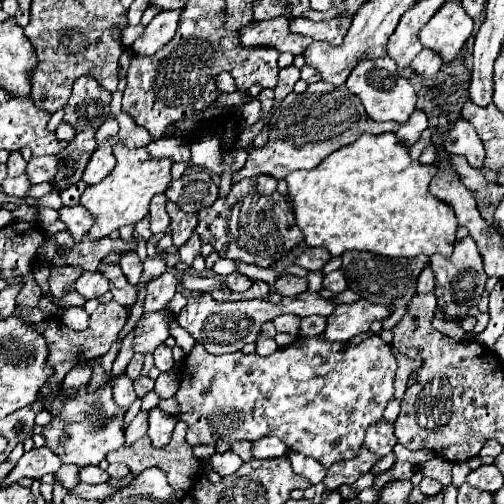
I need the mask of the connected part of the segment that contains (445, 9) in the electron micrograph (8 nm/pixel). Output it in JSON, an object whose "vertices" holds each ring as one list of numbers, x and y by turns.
{"vertices":[[461,1,445,3,419,31,421,45,441,55,443,63,455,61,473,31,473,19,463,11]]}

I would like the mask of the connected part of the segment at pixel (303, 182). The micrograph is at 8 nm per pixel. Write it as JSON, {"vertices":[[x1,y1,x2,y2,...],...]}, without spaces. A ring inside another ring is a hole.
{"vertices":[[361,135,355,143,331,153,319,167,309,171,293,171,287,175,293,213,309,247,323,247,333,257,343,251,371,251,383,257,417,257,441,253,449,257,457,241,459,223,453,209,435,199,429,191,431,179,437,175,437,165,421,165,409,157,409,147,397,135]]}

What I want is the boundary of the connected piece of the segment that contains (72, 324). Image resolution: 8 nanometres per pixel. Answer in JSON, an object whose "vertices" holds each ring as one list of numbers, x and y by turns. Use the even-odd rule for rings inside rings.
{"vertices":[[61,307,61,323,67,325,69,329,75,329,75,331,81,331,85,329,89,323,89,315,83,307]]}

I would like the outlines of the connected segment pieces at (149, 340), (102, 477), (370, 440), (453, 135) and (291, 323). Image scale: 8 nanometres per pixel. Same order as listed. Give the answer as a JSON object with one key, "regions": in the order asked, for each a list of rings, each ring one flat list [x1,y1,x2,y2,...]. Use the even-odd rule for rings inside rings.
{"regions":[[[155,311,151,317,147,317,139,329,137,335,133,339,133,349,147,353,153,351,157,345,165,343,165,339,169,337,169,323,175,319,173,313,165,313,165,311]],[[89,465,89,467,83,467,83,469,79,471,79,481,81,481,81,483,95,483,95,485,97,485,97,483,109,481,109,475,107,475,103,469]],[[379,421,379,423,373,423,367,429,365,447,371,453,375,453,375,455,387,455,387,453,391,453,395,443,397,443,397,439,393,435,393,425,387,425,385,421]],[[457,119,455,125,449,129,449,135,445,135,445,149,449,153,463,155,471,167,483,169,483,159,485,159,485,147,465,119]],[[279,315,277,319,273,319,275,329,279,333,289,333,289,335,297,335,299,323,301,323,301,317,297,317,297,315]]]}

